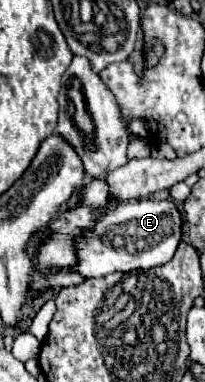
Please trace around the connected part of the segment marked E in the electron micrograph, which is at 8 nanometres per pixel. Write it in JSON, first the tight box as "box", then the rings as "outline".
{"box":[69,200,181,278],"outline":[[[127,200],[97,216],[93,228],[75,240],[77,262],[69,272],[77,272],[85,278],[101,278],[113,272],[147,270],[167,264],[181,240],[181,230],[181,212],[173,200]]]}

